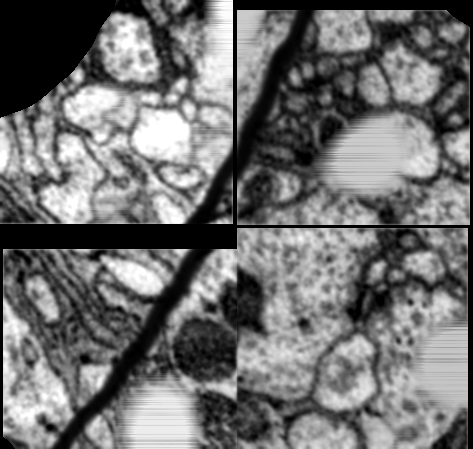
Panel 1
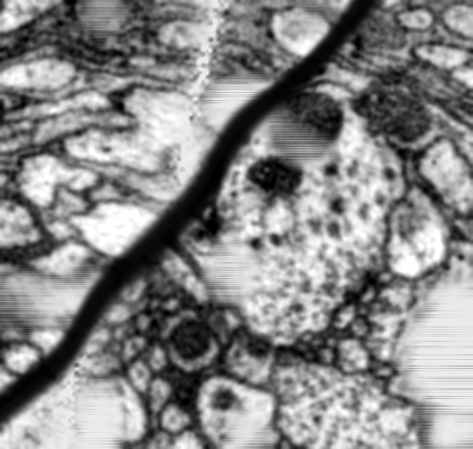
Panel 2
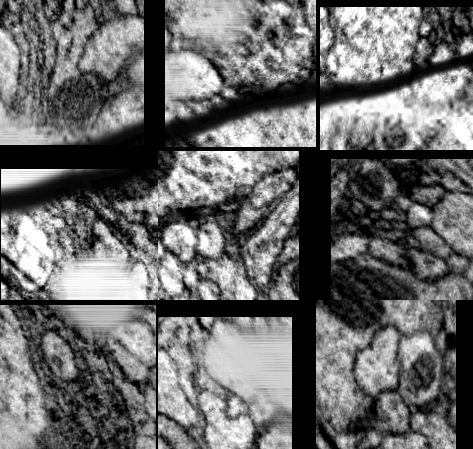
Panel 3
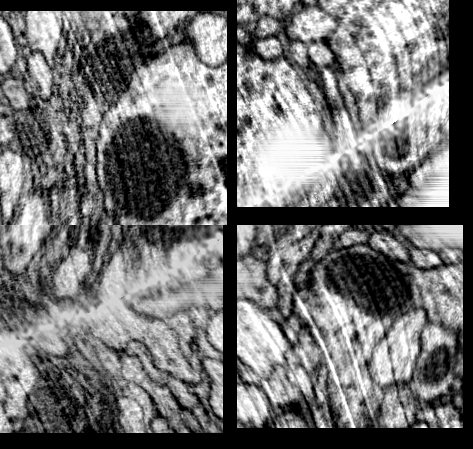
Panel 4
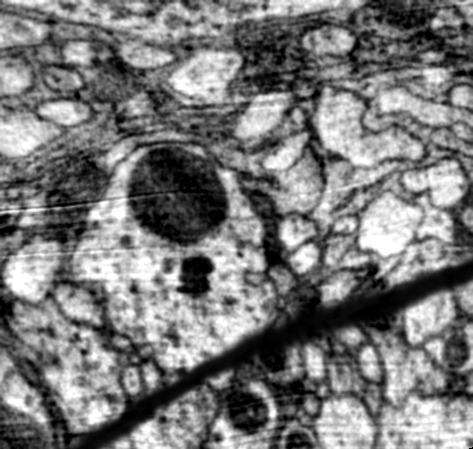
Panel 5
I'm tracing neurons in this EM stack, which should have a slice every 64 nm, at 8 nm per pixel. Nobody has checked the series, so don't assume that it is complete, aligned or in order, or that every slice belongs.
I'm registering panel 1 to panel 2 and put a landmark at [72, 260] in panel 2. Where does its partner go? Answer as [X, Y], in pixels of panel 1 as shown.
[185, 89]

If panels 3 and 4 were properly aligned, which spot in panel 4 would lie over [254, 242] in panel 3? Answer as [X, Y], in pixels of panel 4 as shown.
[287, 240]

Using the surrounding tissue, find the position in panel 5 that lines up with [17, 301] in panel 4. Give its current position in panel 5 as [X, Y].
[265, 45]

